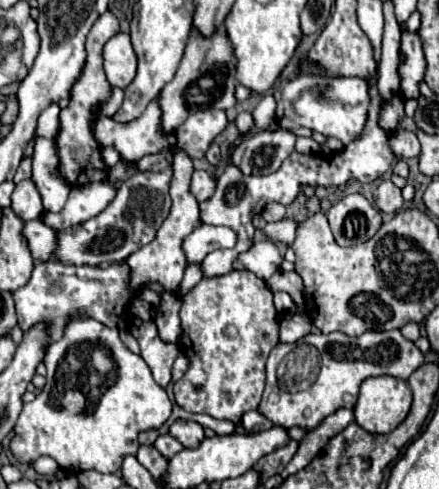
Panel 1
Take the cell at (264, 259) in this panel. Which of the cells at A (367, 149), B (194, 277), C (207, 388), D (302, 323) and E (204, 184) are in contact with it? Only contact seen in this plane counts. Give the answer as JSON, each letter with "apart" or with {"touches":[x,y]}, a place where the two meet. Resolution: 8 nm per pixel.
{"A":{"touches":[239,254]},"B":"apart","C":{"touches":[253,273]},"D":"apart","E":"apart"}

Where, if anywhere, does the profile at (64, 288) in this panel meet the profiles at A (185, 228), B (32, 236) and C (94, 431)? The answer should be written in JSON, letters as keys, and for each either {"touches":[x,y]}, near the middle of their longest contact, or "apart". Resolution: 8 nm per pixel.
{"A":{"touches":[128,278]},"B":{"touches":[45,260]},"C":{"touches":[84,319]}}

